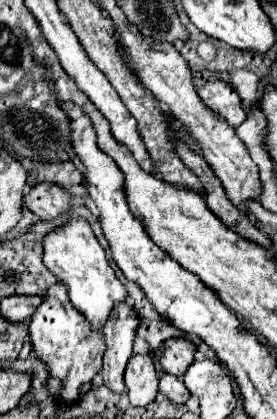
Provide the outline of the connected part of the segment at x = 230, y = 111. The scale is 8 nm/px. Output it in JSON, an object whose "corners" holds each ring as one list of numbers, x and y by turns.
{"corners":[[209,80,201,90,199,90,201,100,217,114,221,114,229,126,237,128,245,118,245,106,243,100,239,98,239,94,233,90,231,84,221,82,221,80]]}

